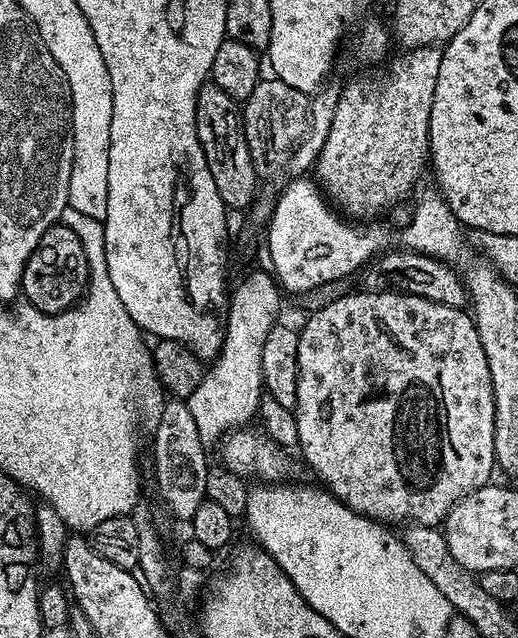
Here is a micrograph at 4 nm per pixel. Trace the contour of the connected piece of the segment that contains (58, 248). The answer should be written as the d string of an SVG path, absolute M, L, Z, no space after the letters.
M60 222L54 224L49 230L45 230L41 242L37 242L37 250L30 256L25 272L22 274L20 291L32 308L38 312L44 312L46 316L55 316L58 312L64 312L67 308L72 307L84 295L88 279L87 255L81 246L81 238L73 234L70 226Z

